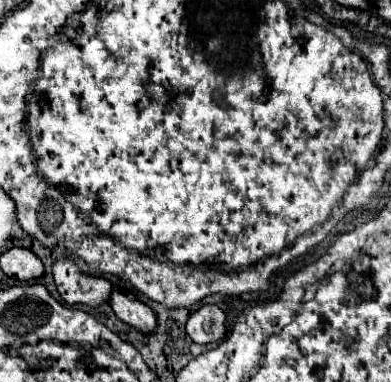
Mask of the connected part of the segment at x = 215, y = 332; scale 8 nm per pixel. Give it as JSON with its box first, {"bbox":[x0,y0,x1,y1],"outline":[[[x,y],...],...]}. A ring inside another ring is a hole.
{"bbox":[186,305,226,345],"outline":[[[202,305],[190,315],[186,333],[198,345],[214,345],[226,337],[226,315],[216,305]]]}

